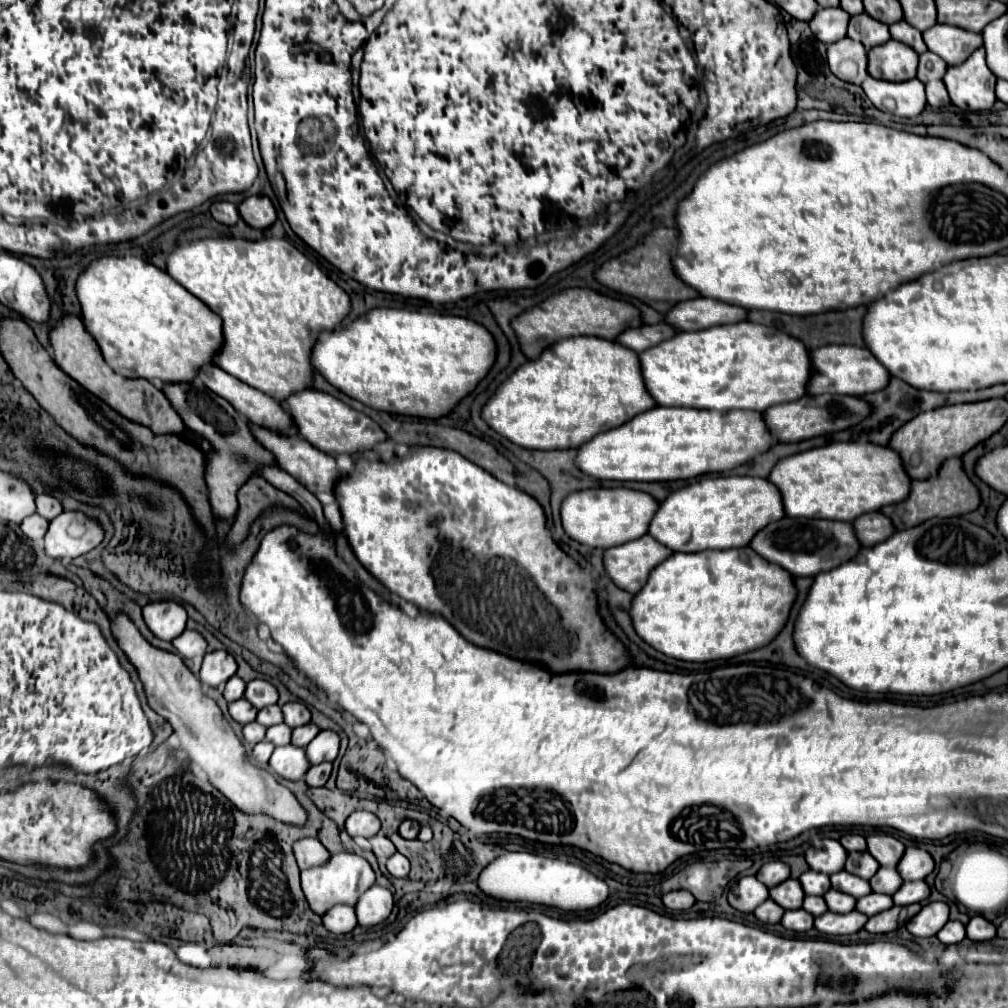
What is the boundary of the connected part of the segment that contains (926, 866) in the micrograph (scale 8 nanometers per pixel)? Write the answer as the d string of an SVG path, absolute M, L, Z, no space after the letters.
M916 846L906 848L898 864L898 872L904 880L924 880L932 870L934 870L932 856L926 850L916 848Z

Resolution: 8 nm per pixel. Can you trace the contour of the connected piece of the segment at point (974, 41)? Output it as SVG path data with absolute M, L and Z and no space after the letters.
M936 24L924 32L924 42L928 50L938 54L948 66L956 66L982 46L982 34L974 34L946 24Z

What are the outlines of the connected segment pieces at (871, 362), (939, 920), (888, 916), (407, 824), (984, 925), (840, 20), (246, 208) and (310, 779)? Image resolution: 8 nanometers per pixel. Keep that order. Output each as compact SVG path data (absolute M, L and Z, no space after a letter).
M824 346L812 352L812 376L808 382L808 394L850 394L864 396L870 392L878 392L886 388L886 380L890 380L890 372L868 352L858 346Z
M930 902L914 918L910 918L906 928L912 936L918 936L918 938L936 936L940 928L948 922L948 914L950 910L946 902Z
M894 906L886 912L880 912L876 916L872 916L868 922L866 922L866 930L872 932L872 934L886 934L886 932L892 932L898 928L898 914L900 914L900 908Z
M404 820L400 824L400 836L402 838L408 838L408 840L414 840L420 832L420 824L416 820Z
M974 916L974 918L970 918L970 922L966 926L966 936L974 942L992 940L996 936L996 926L982 916Z
M820 8L810 20L810 28L820 42L830 44L840 38L846 38L848 20L850 14L842 12L842 8Z
M250 196L238 206L238 210L242 220L256 230L270 228L276 220L276 210L268 196Z
M330 762L310 766L310 770L306 772L304 780L306 780L308 786L324 786L328 782L328 778L330 778L330 770L332 770Z

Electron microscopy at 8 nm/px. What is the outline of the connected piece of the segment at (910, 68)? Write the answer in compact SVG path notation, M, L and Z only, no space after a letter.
M888 40L868 52L868 74L872 78L890 82L912 80L916 78L916 66L918 54L898 40Z

